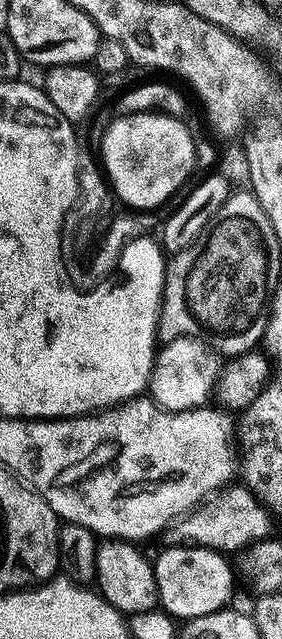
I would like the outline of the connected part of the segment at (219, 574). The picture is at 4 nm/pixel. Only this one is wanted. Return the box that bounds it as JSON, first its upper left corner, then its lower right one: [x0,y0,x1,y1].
[152,543,233,621]

